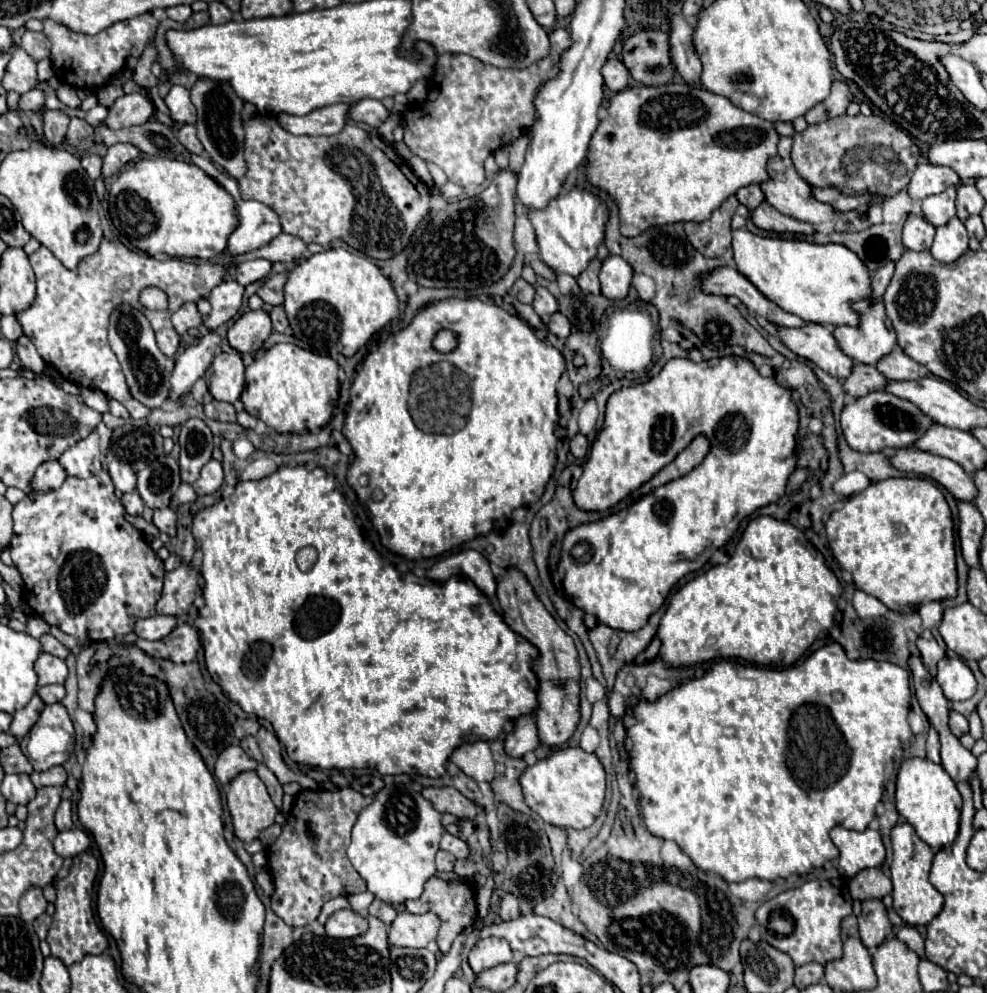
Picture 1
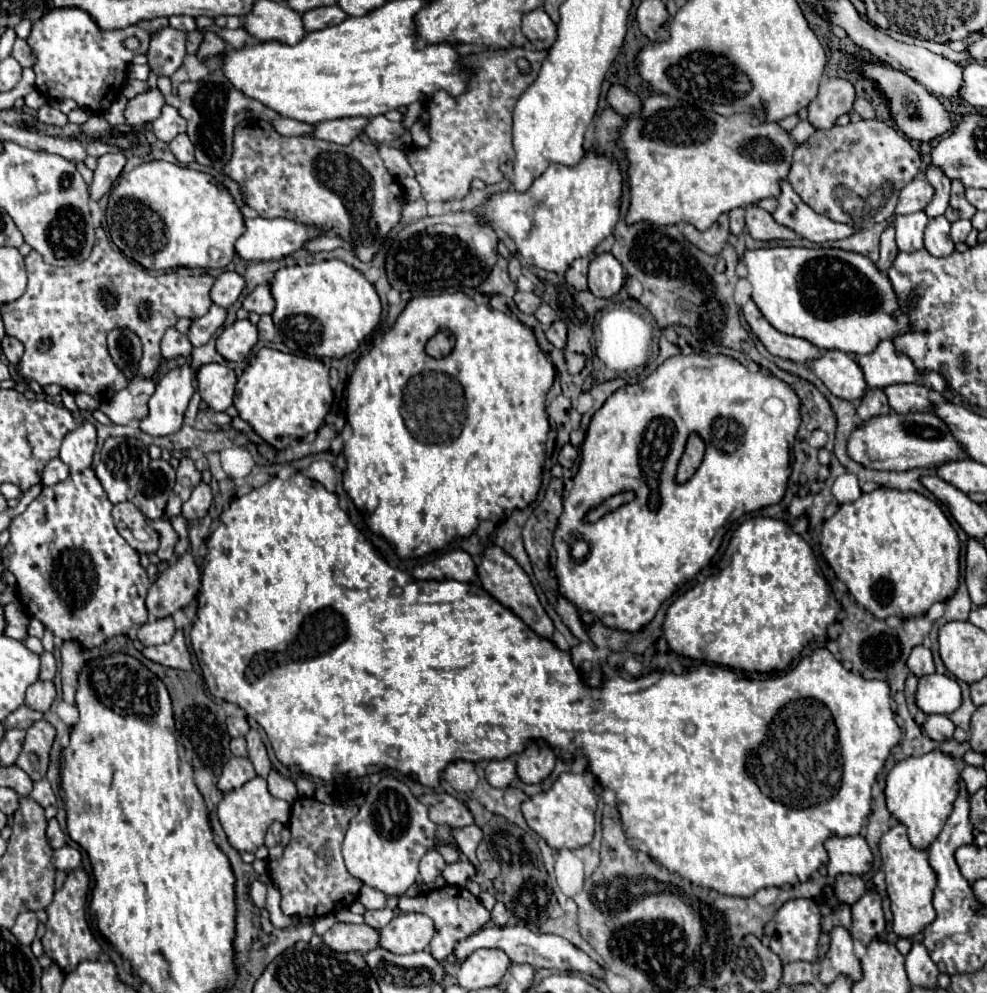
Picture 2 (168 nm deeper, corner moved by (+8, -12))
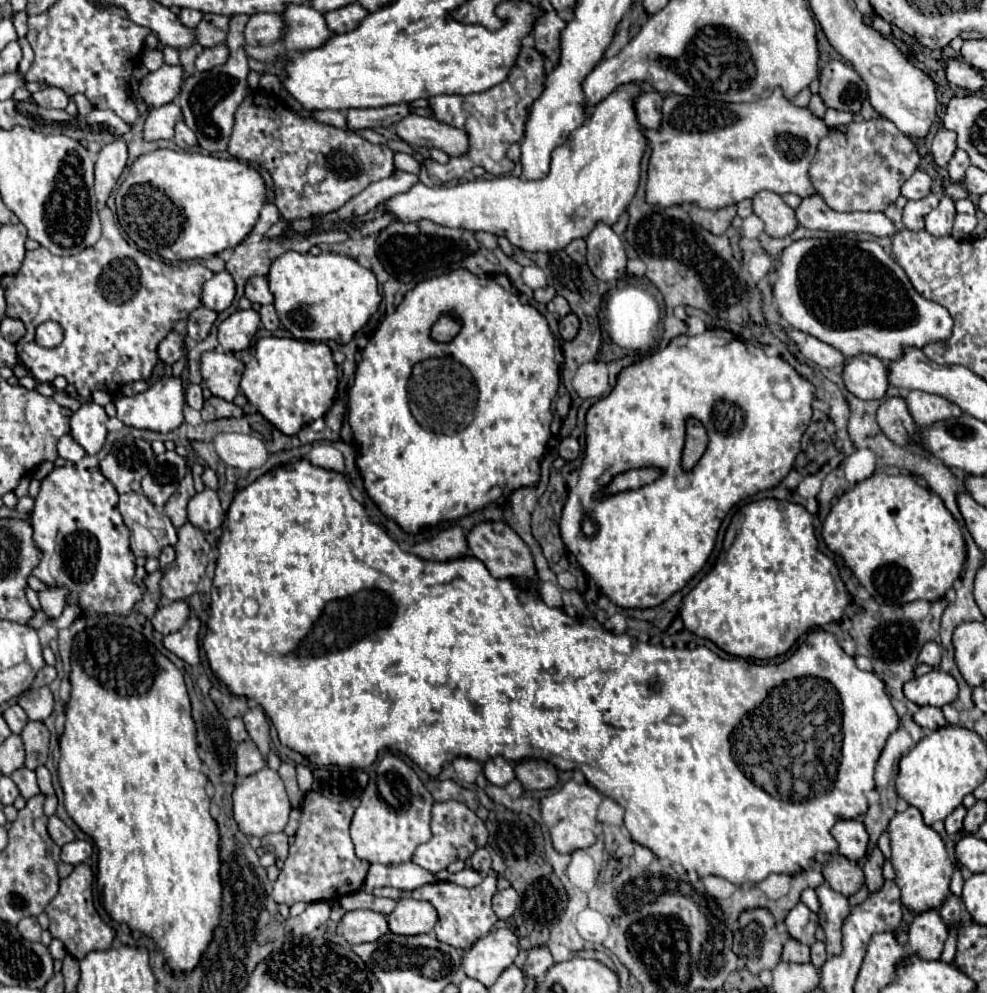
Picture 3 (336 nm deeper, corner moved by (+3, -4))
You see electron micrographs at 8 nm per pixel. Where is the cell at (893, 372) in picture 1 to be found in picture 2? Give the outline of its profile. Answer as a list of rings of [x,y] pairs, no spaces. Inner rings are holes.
[[[898,383],[884,387],[890,407],[896,413],[910,413],[910,411],[928,411],[932,407],[930,391],[920,383]]]

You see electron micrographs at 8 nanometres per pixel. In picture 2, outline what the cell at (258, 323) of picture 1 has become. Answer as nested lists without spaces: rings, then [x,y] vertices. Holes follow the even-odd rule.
[[[248,319],[236,321],[216,339],[216,349],[226,361],[244,361],[258,343],[258,329]]]

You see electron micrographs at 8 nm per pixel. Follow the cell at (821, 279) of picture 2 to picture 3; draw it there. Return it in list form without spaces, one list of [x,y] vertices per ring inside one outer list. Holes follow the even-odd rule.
[[[845,235],[827,239],[801,239],[789,245],[781,257],[781,267],[775,271],[773,295],[777,309],[787,325],[809,333],[823,343],[839,349],[847,359],[857,355],[875,355],[883,361],[903,357],[905,347],[923,349],[925,345],[947,341],[953,333],[953,319],[949,311],[925,297],[921,297],[905,271],[889,257],[877,241],[853,241]]]

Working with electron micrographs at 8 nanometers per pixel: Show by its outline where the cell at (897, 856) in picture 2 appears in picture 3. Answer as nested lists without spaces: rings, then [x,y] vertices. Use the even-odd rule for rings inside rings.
[[[909,805],[903,813],[897,813],[889,823],[891,839],[891,863],[895,869],[895,883],[901,889],[903,905],[913,913],[923,913],[925,909],[939,909],[949,893],[949,883],[953,875],[953,861],[947,855],[941,835],[923,823],[923,815],[917,807]]]

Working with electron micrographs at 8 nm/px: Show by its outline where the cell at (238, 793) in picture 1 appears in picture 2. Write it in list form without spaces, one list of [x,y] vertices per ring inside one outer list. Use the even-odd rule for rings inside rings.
[[[254,777],[252,781],[244,783],[238,789],[232,789],[224,795],[224,799],[218,803],[218,819],[222,823],[222,829],[228,835],[230,845],[236,851],[240,851],[240,853],[252,851],[254,853],[260,845],[264,845],[264,835],[266,835],[266,829],[272,821],[280,821],[284,825],[288,823],[290,803],[272,797],[266,789],[266,779]]]

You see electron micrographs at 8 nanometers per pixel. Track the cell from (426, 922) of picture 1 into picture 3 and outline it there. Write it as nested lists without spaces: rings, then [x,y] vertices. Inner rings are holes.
[[[401,897],[391,915],[387,915],[389,929],[397,935],[431,933],[437,923],[437,911],[429,901],[417,901],[413,897]]]

